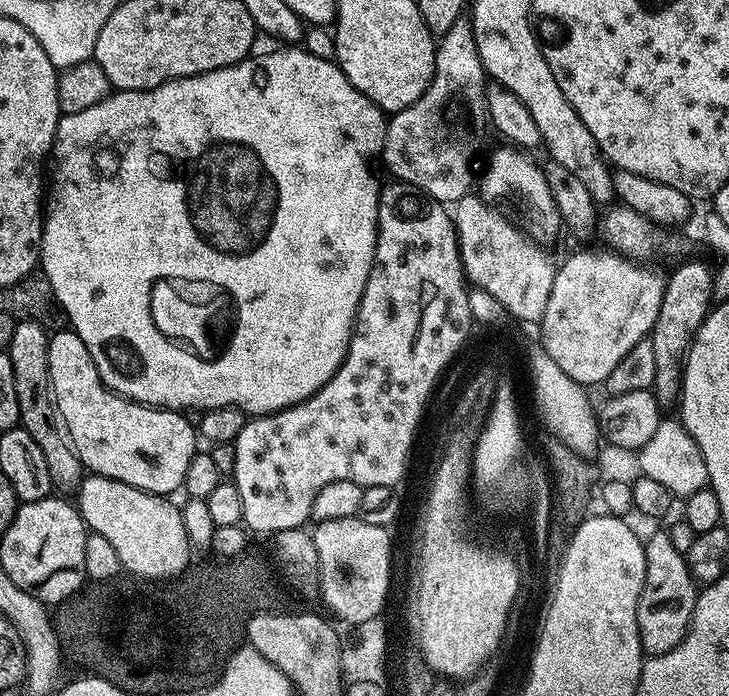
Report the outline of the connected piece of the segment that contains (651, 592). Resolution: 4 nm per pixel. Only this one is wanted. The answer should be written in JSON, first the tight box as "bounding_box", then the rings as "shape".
{"bounding_box":[636,531,698,656],"shape":[[[667,531],[654,533],[649,540],[643,541],[643,546],[646,570],[636,611],[640,645],[648,656],[661,656],[684,641],[688,625],[692,622],[698,585],[692,579],[686,557],[678,554],[678,549],[675,548],[674,542],[670,542]]]}

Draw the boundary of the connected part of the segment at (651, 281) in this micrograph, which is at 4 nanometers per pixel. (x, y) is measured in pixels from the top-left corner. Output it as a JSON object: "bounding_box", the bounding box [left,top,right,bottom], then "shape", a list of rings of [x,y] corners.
{"bounding_box":[542,250,664,386],"shape":[[[611,250],[604,252],[576,252],[556,269],[554,286],[550,290],[550,302],[546,302],[544,319],[544,341],[542,347],[550,358],[562,368],[570,378],[583,386],[603,385],[604,379],[626,358],[626,354],[638,341],[651,333],[658,318],[658,306],[662,306],[664,293],[663,275],[643,268],[643,263],[617,254]]]}

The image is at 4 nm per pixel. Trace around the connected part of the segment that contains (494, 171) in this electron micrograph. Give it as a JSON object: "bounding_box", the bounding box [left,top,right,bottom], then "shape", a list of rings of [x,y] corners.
{"bounding_box":[478,146,561,238],"shape":[[[503,146],[488,160],[488,169],[484,172],[484,181],[479,181],[478,192],[489,202],[501,202],[513,196],[520,212],[524,215],[523,223],[528,234],[534,238],[552,236],[556,227],[561,227],[560,212],[556,208],[554,198],[550,194],[550,186],[546,186],[543,167],[532,160],[527,160],[523,151],[512,146]]]}

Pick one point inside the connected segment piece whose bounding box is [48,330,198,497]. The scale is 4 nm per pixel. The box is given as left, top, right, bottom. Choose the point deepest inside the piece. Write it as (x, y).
(149, 448)

